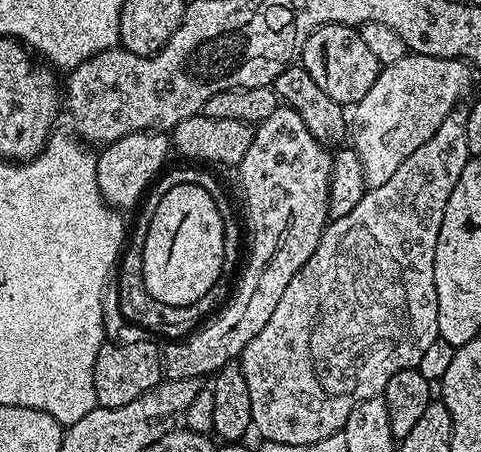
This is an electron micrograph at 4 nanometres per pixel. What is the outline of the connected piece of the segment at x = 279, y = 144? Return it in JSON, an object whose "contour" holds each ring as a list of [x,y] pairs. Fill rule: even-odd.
{"contour":[[[277,105],[276,110],[270,112],[270,116],[266,116],[266,120],[262,120],[253,129],[250,149],[246,151],[246,156],[242,156],[238,167],[240,190],[244,193],[244,214],[248,217],[248,242],[252,245],[248,250],[248,263],[245,264],[244,271],[240,274],[240,279],[237,282],[235,280],[234,289],[231,291],[228,300],[207,321],[196,326],[191,333],[177,337],[175,340],[168,340],[166,344],[163,343],[162,374],[165,379],[186,380],[187,378],[199,378],[204,380],[209,376],[215,375],[216,371],[222,369],[228,362],[237,361],[240,355],[244,353],[246,344],[250,344],[250,340],[254,340],[254,336],[258,336],[258,332],[262,332],[262,328],[266,328],[266,323],[270,321],[270,316],[274,316],[274,308],[278,308],[278,300],[282,300],[282,292],[286,292],[290,280],[294,280],[294,276],[302,268],[302,264],[306,264],[306,260],[310,260],[310,256],[314,256],[314,248],[318,248],[320,238],[324,234],[324,227],[330,221],[328,217],[328,193],[330,192],[331,167],[332,154],[329,153],[325,146],[318,144],[318,140],[314,140],[314,136],[310,136],[310,128],[306,128],[306,124],[302,124],[302,116],[298,116],[298,112],[294,112],[286,105]]]}

